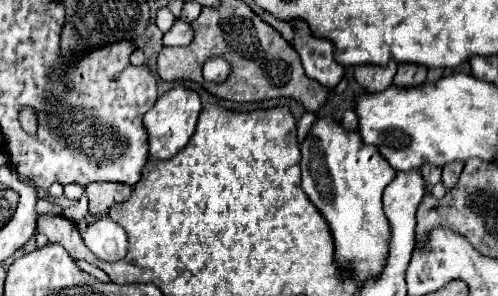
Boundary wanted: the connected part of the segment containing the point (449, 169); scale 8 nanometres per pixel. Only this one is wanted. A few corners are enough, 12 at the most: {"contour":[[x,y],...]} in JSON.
{"contour":[[446,164],[442,182],[452,188],[458,182],[464,164]]}

